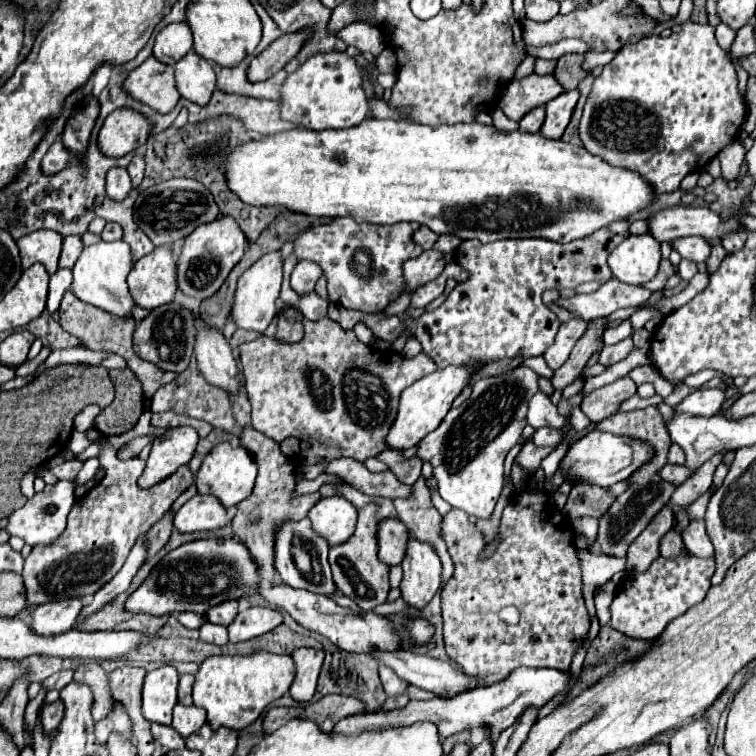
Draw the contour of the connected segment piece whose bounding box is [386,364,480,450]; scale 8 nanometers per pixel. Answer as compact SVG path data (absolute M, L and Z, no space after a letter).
M466 364L466 366L448 366L444 370L436 370L428 376L424 376L420 382L414 382L408 386L402 396L400 396L400 408L398 416L386 436L386 442L392 450L404 450L416 446L428 432L432 432L448 414L454 398L468 386L470 378L480 370L476 364Z

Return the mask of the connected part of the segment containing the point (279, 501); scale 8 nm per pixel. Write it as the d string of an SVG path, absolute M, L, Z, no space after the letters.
M248 426L242 432L240 444L254 456L254 460L258 464L258 478L256 478L256 486L254 486L252 494L246 500L242 500L242 504L238 504L238 514L234 516L232 526L234 526L236 538L246 544L246 548L258 562L258 566L262 570L262 578L272 582L276 576L276 570L274 570L274 528L276 528L276 524L280 524L286 518L292 518L292 520L304 518L310 512L310 508L320 500L320 494L316 492L310 496L292 498L292 492L296 488L298 462L292 458L286 458L280 452L278 442L274 442L272 438L264 436L262 432L256 432L254 428Z

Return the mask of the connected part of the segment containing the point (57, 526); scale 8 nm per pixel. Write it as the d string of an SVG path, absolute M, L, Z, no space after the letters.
M60 480L54 486L46 486L42 492L34 494L34 498L30 498L20 510L16 510L14 514L10 514L6 532L12 536L20 536L26 544L30 546L38 546L38 544L50 544L52 540L56 540L64 528L66 528L66 518L68 512L72 510L72 504L76 502L74 498L74 488L76 482L74 480Z

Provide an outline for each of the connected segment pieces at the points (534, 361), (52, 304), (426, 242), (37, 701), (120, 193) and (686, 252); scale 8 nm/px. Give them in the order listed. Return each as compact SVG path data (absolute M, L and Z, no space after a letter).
M538 356L538 358L526 358L522 364L528 364L530 368L534 368L540 376L544 376L544 378L548 378L548 380L550 380L550 378L552 378L552 374L554 374L554 372L548 368L548 364L544 362L544 358L542 358L542 356Z
M58 270L56 274L50 276L50 294L48 294L48 312L56 312L60 306L60 300L64 296L64 292L70 290L72 284L72 270Z
M420 226L420 228L414 232L414 242L420 244L424 250L430 250L436 240L438 240L438 234L434 234L430 228Z
M41 687L38 695L34 699L29 701L25 710L24 724L27 727L28 733L31 738L30 746L32 749L34 749L34 740L33 740L34 727L38 717L39 709L44 701L47 691L48 690L46 688Z
M120 166L110 168L106 176L106 194L112 200L124 200L130 190L132 190L132 184L126 168L120 168Z
M680 238L670 242L670 246L686 260L704 262L710 256L710 244L704 238Z

